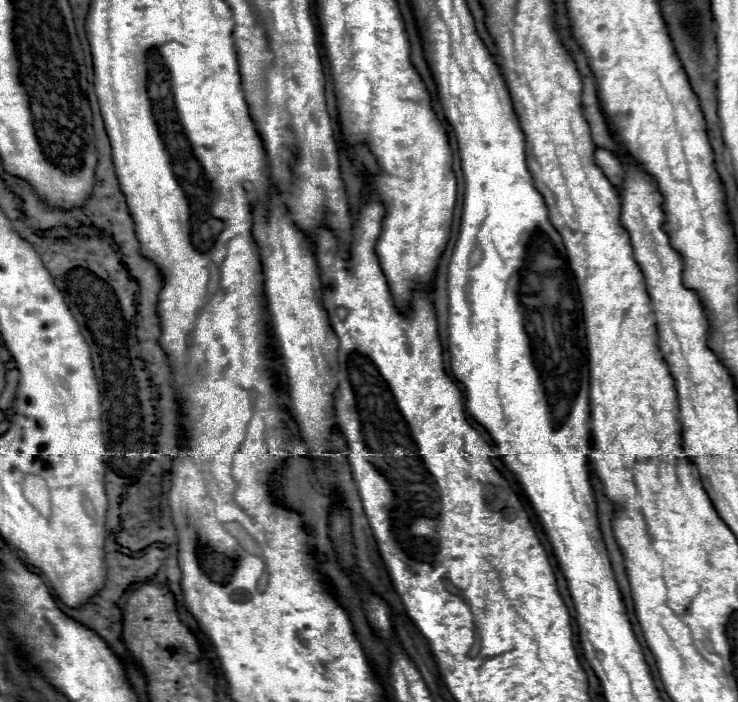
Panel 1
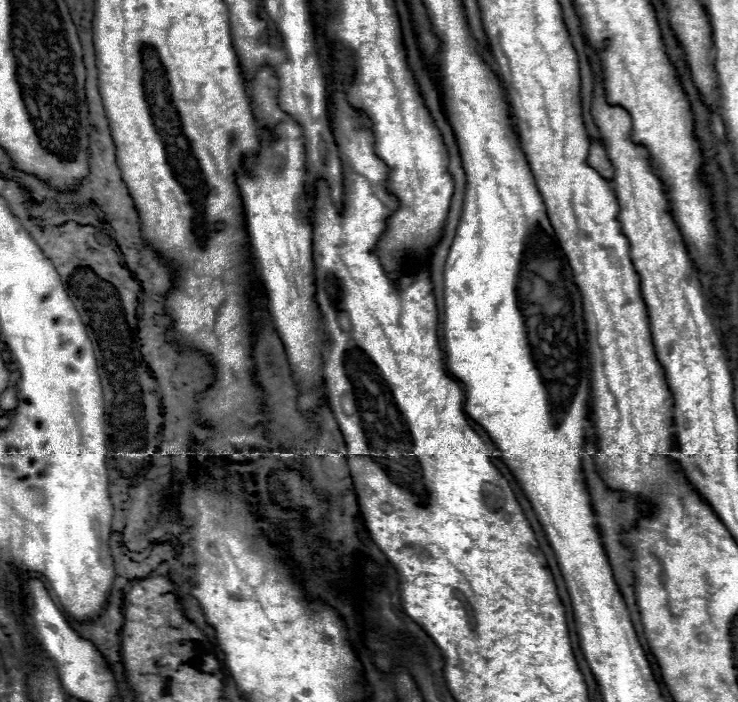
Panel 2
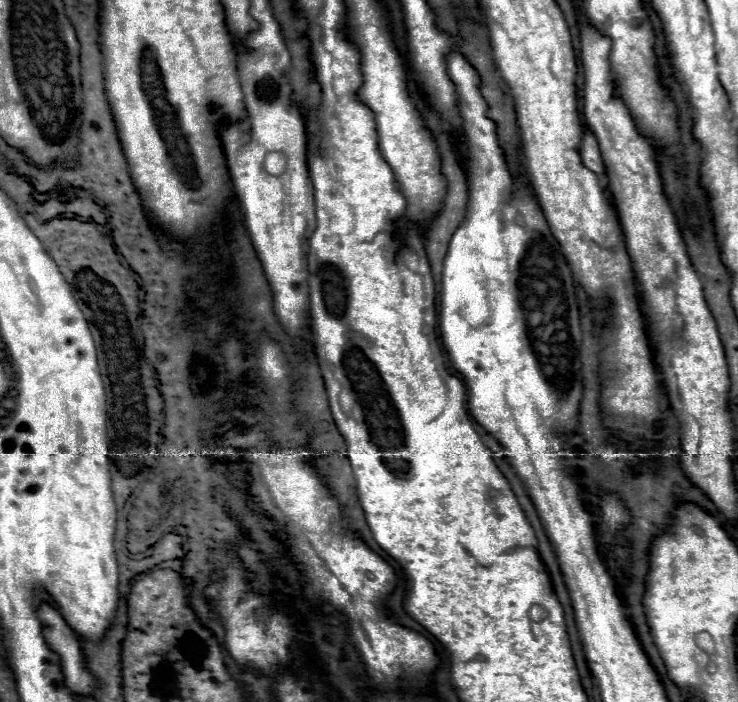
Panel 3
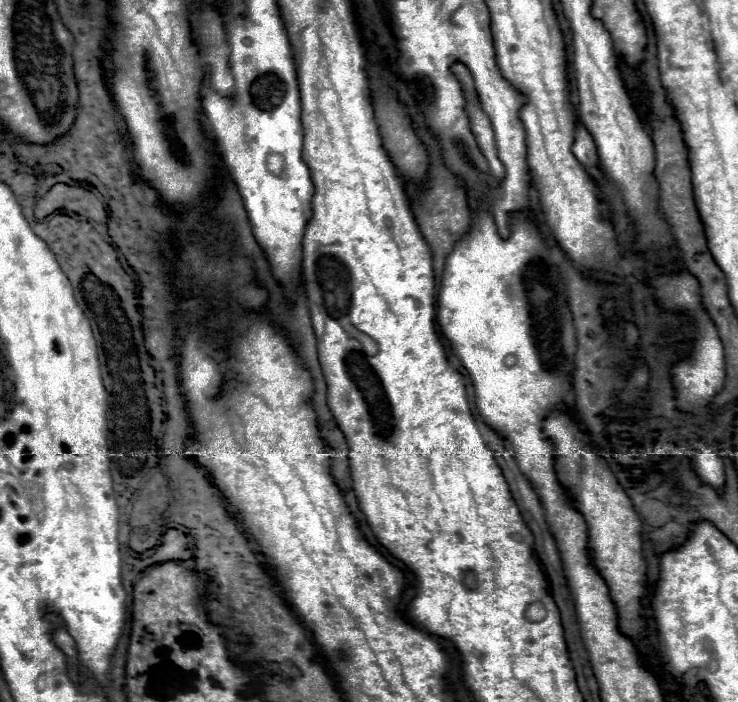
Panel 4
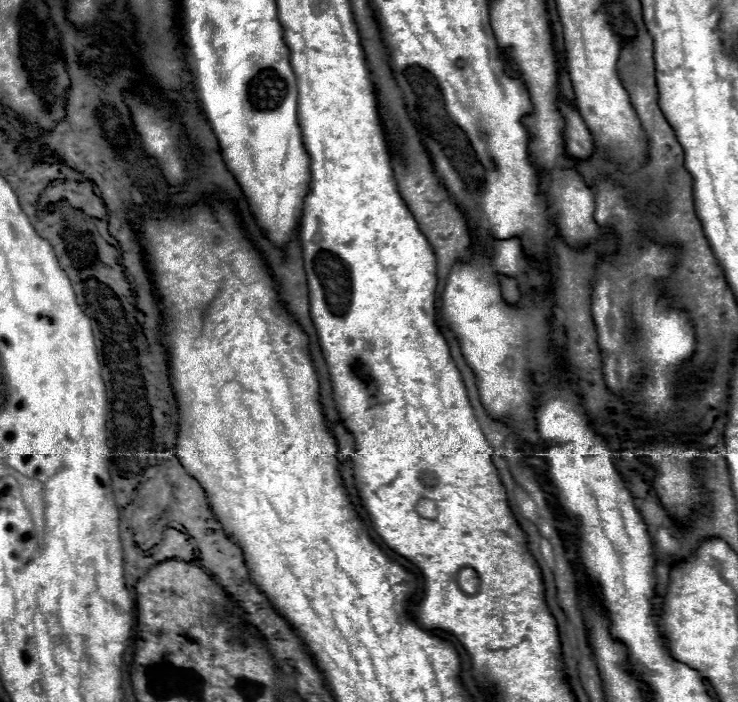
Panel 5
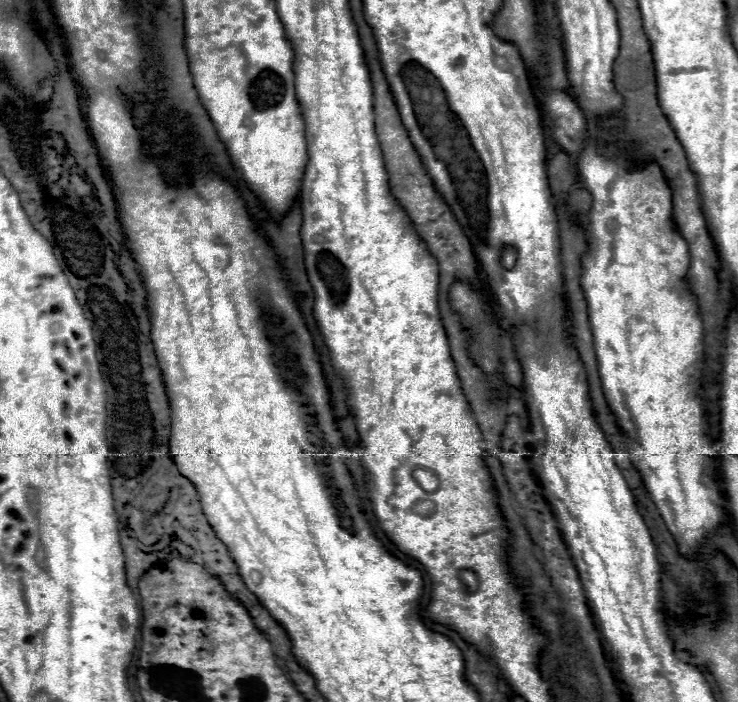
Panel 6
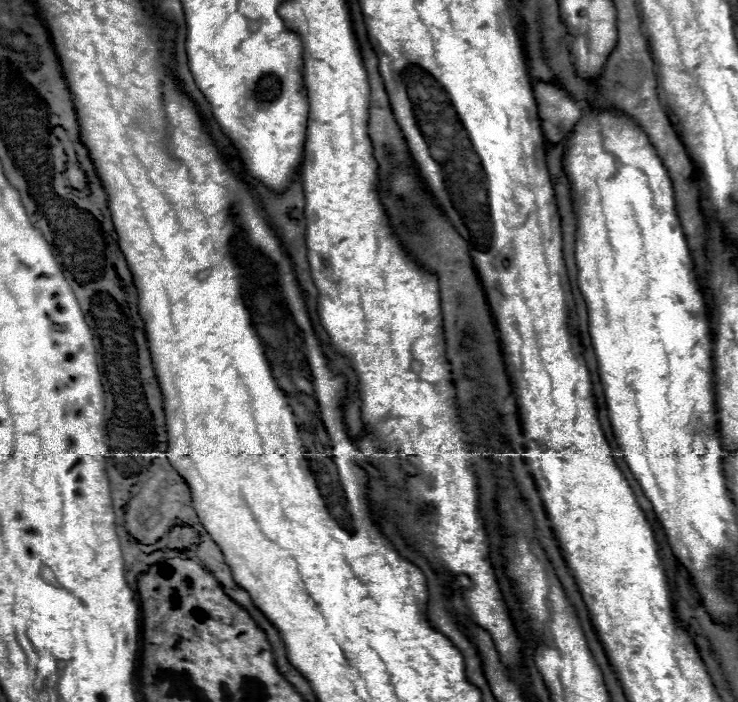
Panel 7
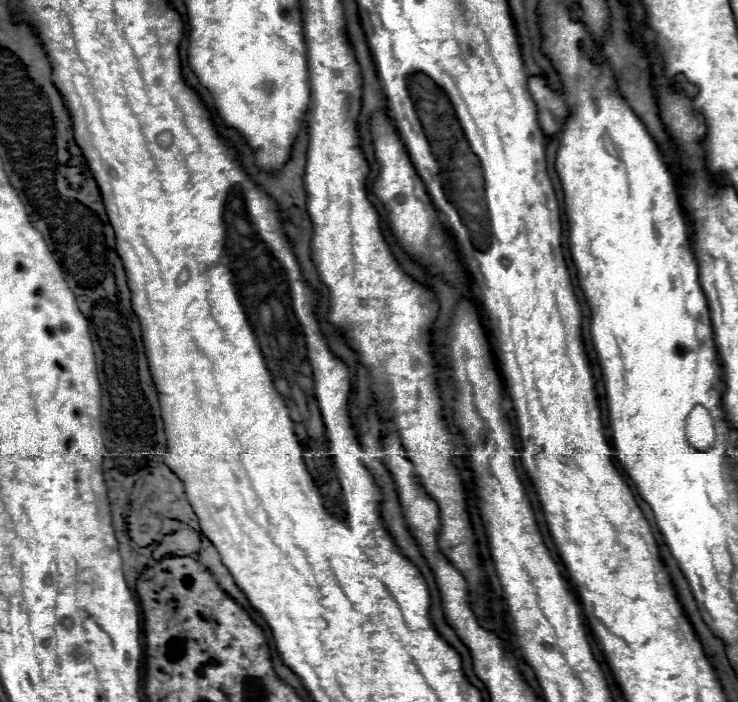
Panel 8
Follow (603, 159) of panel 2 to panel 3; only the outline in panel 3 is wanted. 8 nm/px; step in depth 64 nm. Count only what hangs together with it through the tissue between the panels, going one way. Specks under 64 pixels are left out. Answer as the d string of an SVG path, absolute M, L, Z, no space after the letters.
M584 132L584 140L582 140L582 164L596 172L596 174L606 174L606 166L602 160L602 152L598 146L598 140L592 132Z

